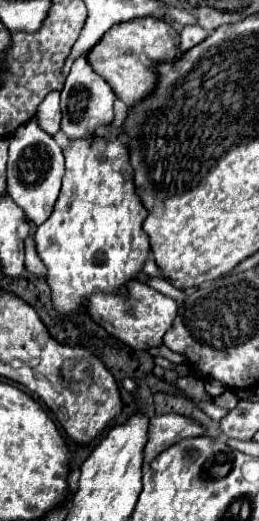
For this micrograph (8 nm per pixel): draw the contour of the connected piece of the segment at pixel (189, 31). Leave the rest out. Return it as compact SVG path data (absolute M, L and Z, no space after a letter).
M186 25L182 31L180 31L180 49L182 51L188 51L190 47L198 45L200 41L204 41L208 37L208 31L202 29L200 25Z

